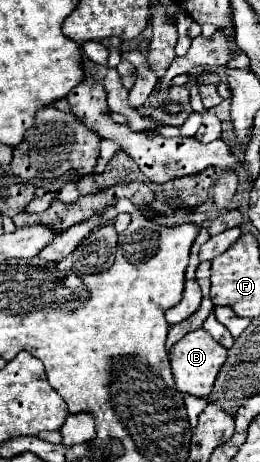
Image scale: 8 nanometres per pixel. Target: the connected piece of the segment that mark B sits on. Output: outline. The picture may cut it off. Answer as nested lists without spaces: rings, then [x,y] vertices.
[[[196,329],[196,331],[186,333],[170,349],[170,365],[172,365],[176,389],[180,393],[188,393],[188,395],[194,395],[194,397],[208,397],[224,361],[226,361],[226,349],[220,347],[208,331]]]

